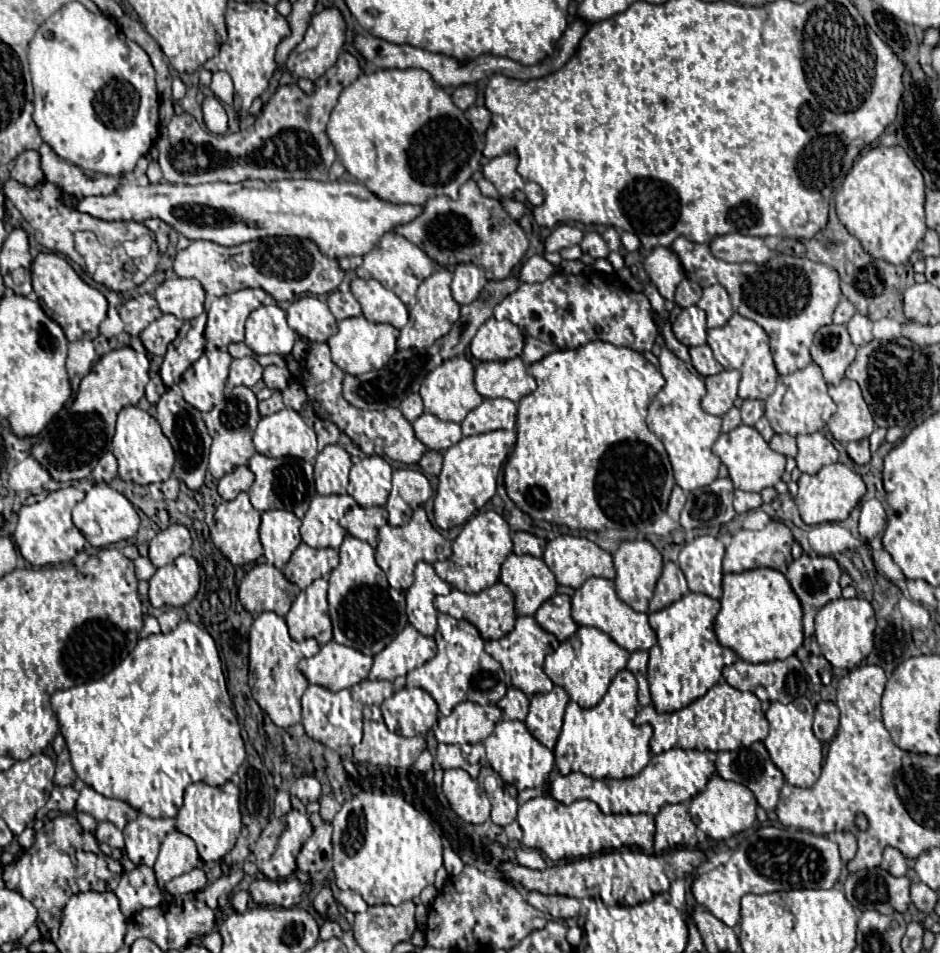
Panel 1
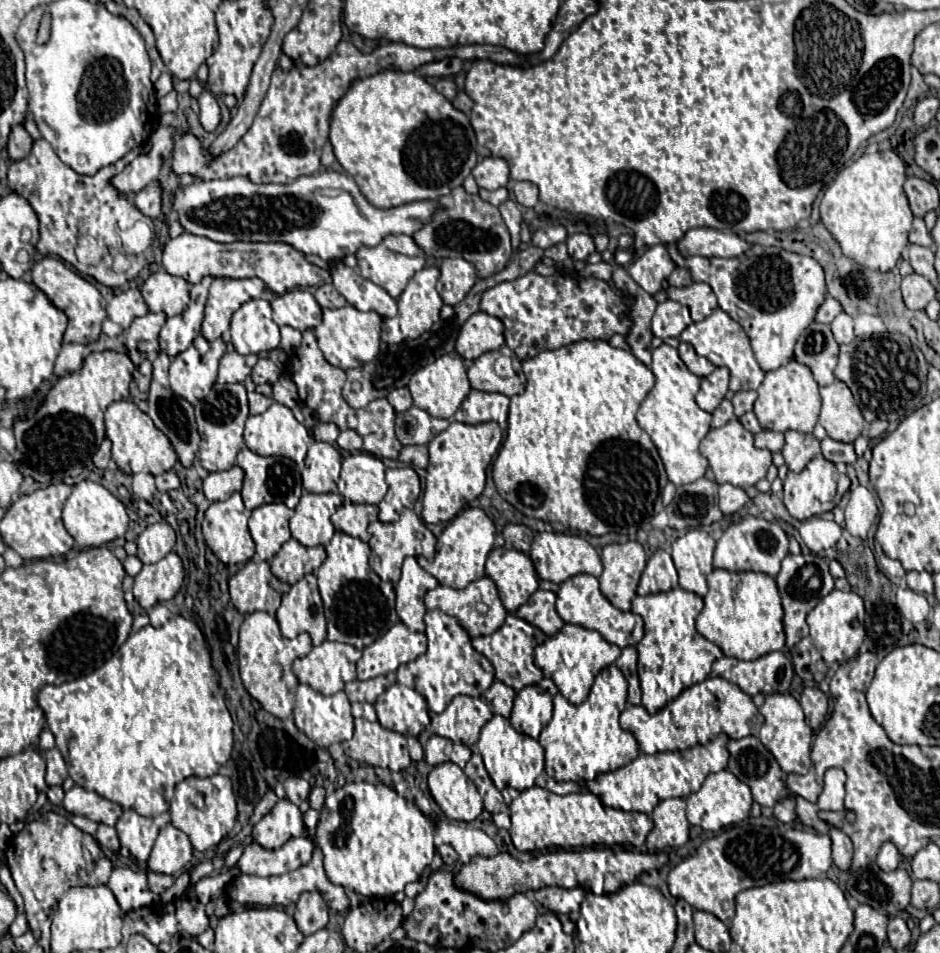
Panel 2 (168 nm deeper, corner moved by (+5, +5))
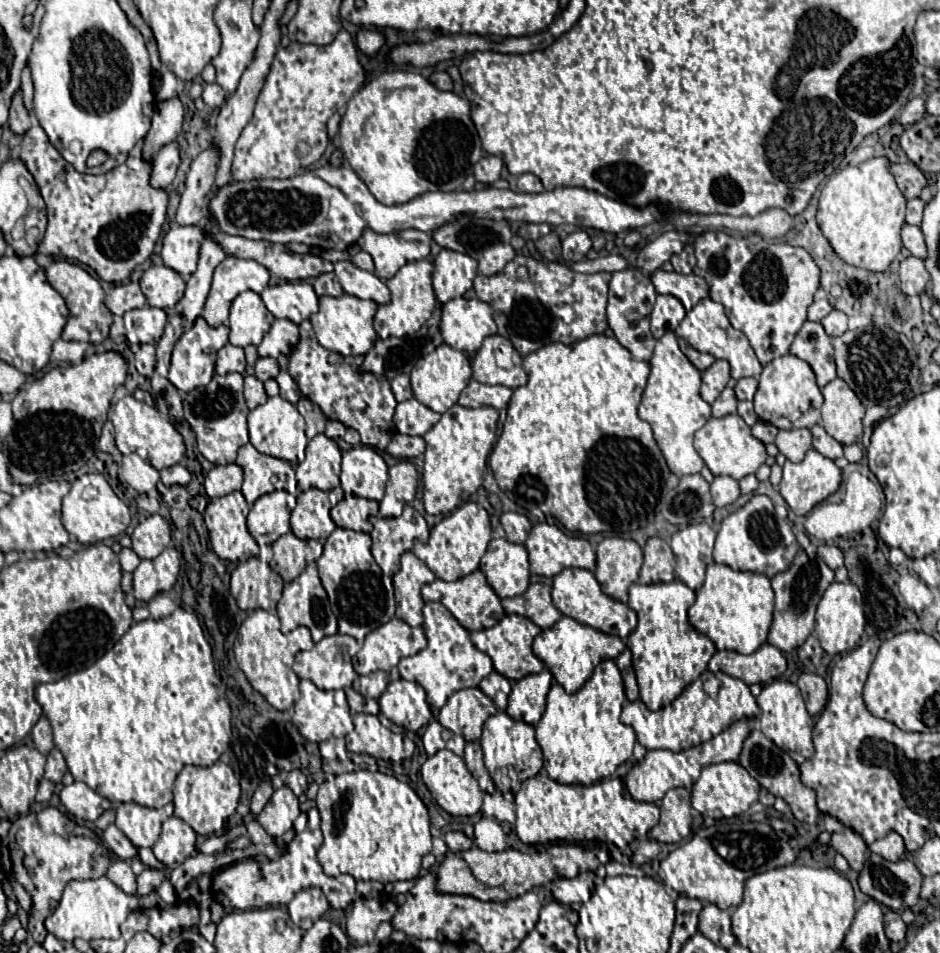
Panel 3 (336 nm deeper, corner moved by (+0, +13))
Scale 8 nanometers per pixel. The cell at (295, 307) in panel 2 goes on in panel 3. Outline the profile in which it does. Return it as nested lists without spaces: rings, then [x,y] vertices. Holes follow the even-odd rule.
[[[284,282],[278,286],[268,286],[260,298],[274,318],[286,318],[294,324],[300,324],[318,310],[318,296],[308,282]]]

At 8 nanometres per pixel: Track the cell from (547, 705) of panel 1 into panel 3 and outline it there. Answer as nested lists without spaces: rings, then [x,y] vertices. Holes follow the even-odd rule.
[[[546,668],[538,674],[524,676],[522,680],[514,682],[512,692],[508,696],[506,714],[512,716],[514,720],[522,720],[536,726],[544,714],[546,694],[550,686],[552,686],[552,674]]]

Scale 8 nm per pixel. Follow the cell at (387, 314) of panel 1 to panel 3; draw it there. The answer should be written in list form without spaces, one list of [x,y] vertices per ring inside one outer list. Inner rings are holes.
[[[348,260],[336,262],[334,272],[336,272],[346,294],[352,294],[356,298],[374,300],[376,304],[388,304],[390,302],[388,286],[378,276],[374,276],[372,272],[360,270],[354,262],[348,262]]]

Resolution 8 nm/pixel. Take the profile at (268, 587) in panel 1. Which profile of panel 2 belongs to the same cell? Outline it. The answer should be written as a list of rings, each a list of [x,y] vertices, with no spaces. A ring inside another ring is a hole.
[[[249,560],[233,578],[229,578],[229,592],[231,602],[243,614],[257,610],[275,614],[285,590],[283,582],[271,574],[267,562]]]

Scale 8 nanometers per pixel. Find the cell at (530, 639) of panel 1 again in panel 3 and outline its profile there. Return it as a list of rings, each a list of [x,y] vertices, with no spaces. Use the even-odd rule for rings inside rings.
[[[506,614],[496,626],[472,632],[470,640],[480,652],[484,652],[492,658],[494,670],[498,674],[516,682],[516,680],[524,678],[526,674],[534,674],[534,672],[540,672],[544,668],[544,664],[532,652],[532,640],[538,634],[540,634],[540,628],[532,620],[528,620],[524,616],[518,616],[518,614]]]

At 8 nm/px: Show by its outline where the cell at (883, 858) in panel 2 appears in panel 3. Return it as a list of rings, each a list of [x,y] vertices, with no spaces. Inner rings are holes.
[[[890,832],[890,834],[886,834],[884,838],[872,842],[872,844],[870,844],[870,850],[876,852],[876,854],[880,854],[882,858],[886,858],[886,860],[890,860],[890,862],[898,862],[898,860],[906,854],[904,840],[902,840],[902,836],[896,834],[896,832]]]

